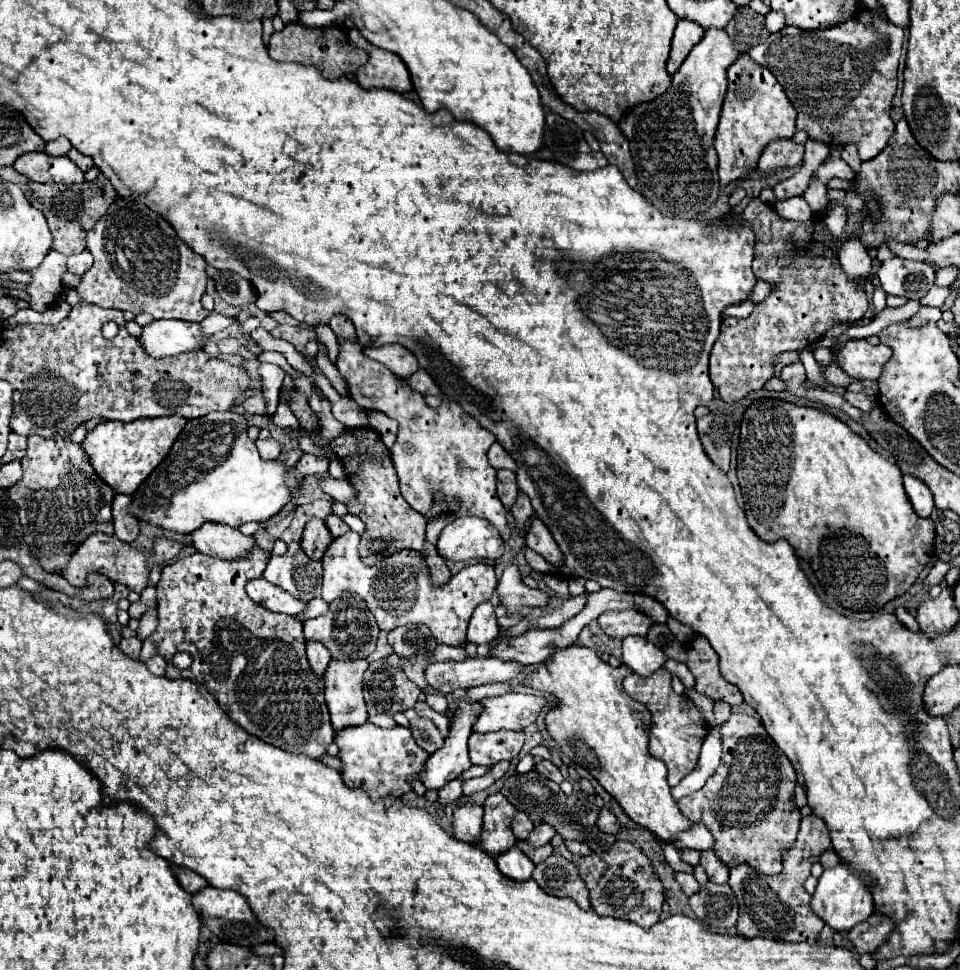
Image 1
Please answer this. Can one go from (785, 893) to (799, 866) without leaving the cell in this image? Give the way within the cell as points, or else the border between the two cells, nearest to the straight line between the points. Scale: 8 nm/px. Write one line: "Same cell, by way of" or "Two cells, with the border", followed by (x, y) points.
Same cell, by way of (792, 880)

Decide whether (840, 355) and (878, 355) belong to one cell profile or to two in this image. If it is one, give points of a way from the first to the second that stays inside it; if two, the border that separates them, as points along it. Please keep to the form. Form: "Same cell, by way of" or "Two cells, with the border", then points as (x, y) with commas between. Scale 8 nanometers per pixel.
Same cell, by way of (859, 356)

